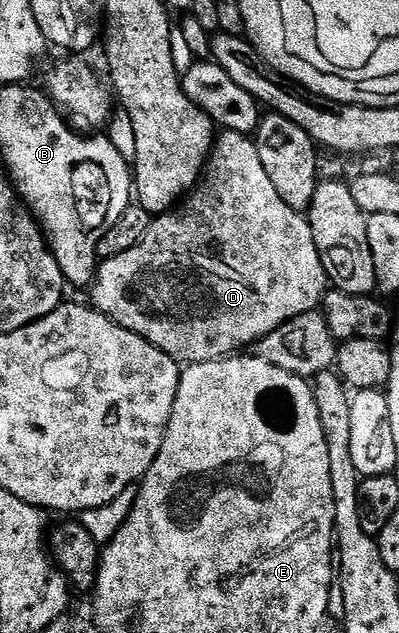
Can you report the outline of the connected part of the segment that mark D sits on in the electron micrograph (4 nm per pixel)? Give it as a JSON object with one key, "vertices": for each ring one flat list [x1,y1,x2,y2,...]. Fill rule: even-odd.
{"vertices":[[228,132,222,133,223,137,219,141,210,145,209,155,206,157,206,167,202,171,201,179,190,191,189,195,172,211,170,214,159,214,152,219,149,230,145,234,145,238,141,238,141,242,137,246,133,246,129,250,125,250,121,254,116,256,108,256,98,265,95,273,93,283,90,285,89,293,91,292,90,303,94,306,98,312,105,314,113,322,117,322,125,330,133,330,133,334,137,334,141,338,145,338,153,346,160,348,165,354,169,354,173,359,178,360,180,365,186,366,189,364,200,364,201,362,209,362,210,360,222,360,232,354,238,353,240,350,250,349,261,338,265,338,269,334,273,334,273,330,277,330,282,324,288,324,293,318,297,318,301,314,306,312,314,312,323,303,323,295,329,291,329,281,325,274,325,266,321,266,321,254,317,250,317,246,313,242,313,230,311,229,310,219,306,215,299,212,294,212,285,202,281,200,281,195,277,194,276,189,273,186,272,179,268,174,265,174,265,169,261,164,260,155,258,153,258,146,256,141,252,139,250,135,241,132]]}

